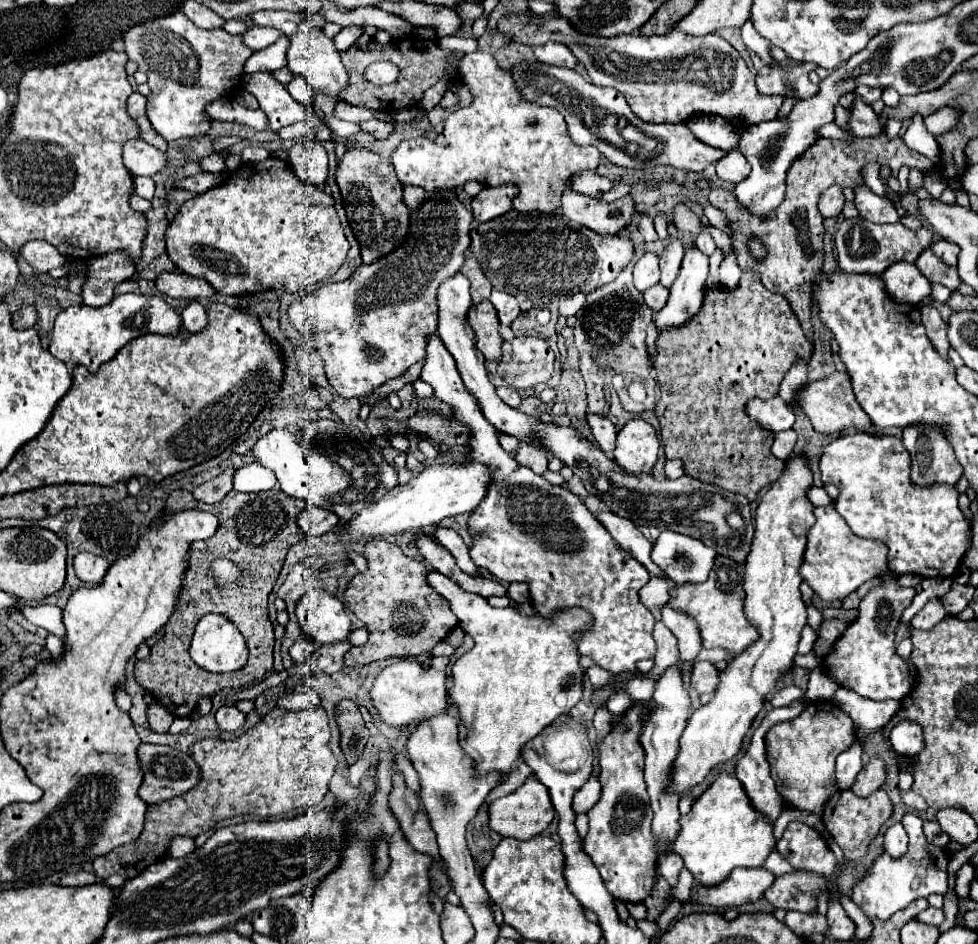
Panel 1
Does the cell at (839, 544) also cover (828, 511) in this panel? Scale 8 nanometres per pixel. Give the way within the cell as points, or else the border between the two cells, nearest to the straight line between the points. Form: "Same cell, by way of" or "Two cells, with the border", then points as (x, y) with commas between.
Same cell, by way of (837, 527)

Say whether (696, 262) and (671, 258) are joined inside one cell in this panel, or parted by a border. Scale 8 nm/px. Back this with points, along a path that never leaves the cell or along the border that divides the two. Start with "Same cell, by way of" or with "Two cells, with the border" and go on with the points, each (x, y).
Two cells, with the border (670, 289), (673, 285), (673, 282), (675, 282), (675, 280), (677, 279), (677, 276), (679, 275), (681, 269), (681, 264), (684, 258), (685, 242)

